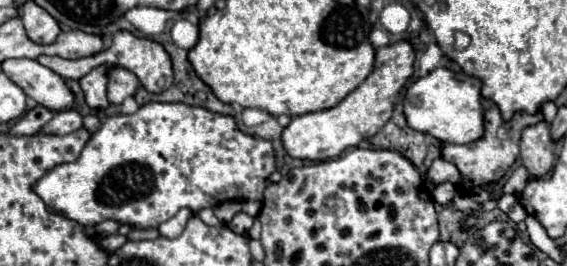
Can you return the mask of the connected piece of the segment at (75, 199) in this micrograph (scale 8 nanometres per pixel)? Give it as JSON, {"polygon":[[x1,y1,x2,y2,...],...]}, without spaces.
{"polygon":[[149,102,145,106,141,106,135,114,117,114,107,118,101,128,97,132,91,134,89,142,85,144,81,156,75,162,69,164,59,164,55,168,51,168,49,172,45,172,35,184,33,190,35,194,39,194,39,198,45,202,49,212,57,212,69,220,75,220,81,226,97,226,103,220,115,220,119,224,129,224,137,230,143,228,157,228,159,224,163,224,165,220,173,218,181,208,189,208,193,214,197,214,201,208,213,208,219,202,225,200,261,200,263,198,263,190,267,186,267,178,269,174,275,170,275,154,273,154,273,144,269,140,263,138,255,138,255,136,247,136,243,134,235,120,231,116,221,116,215,112,209,112,207,108,199,108,199,106,187,106,181,102,173,102,173,104,163,104,163,102]]}

